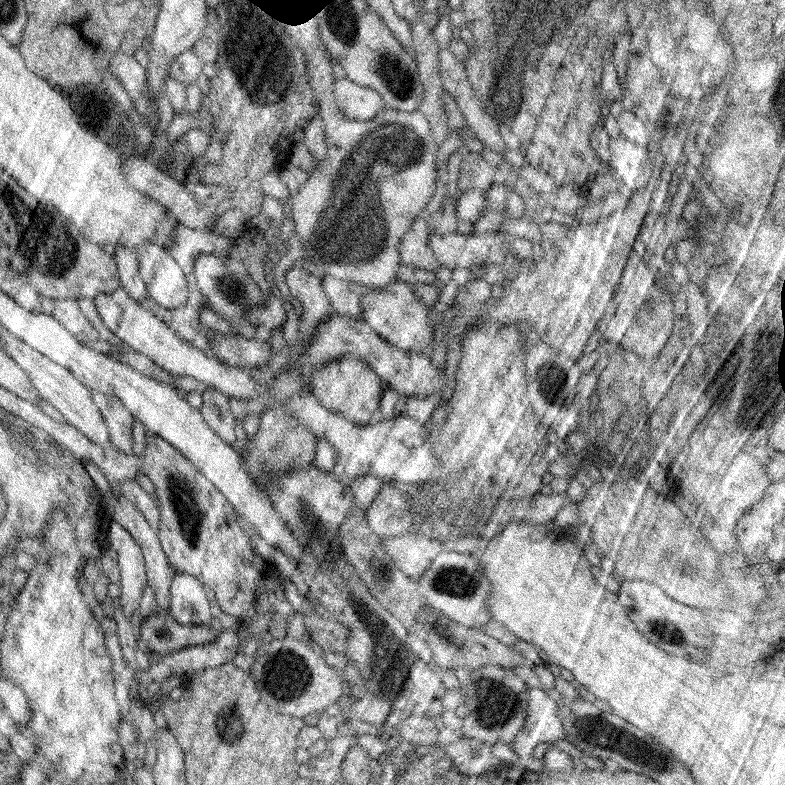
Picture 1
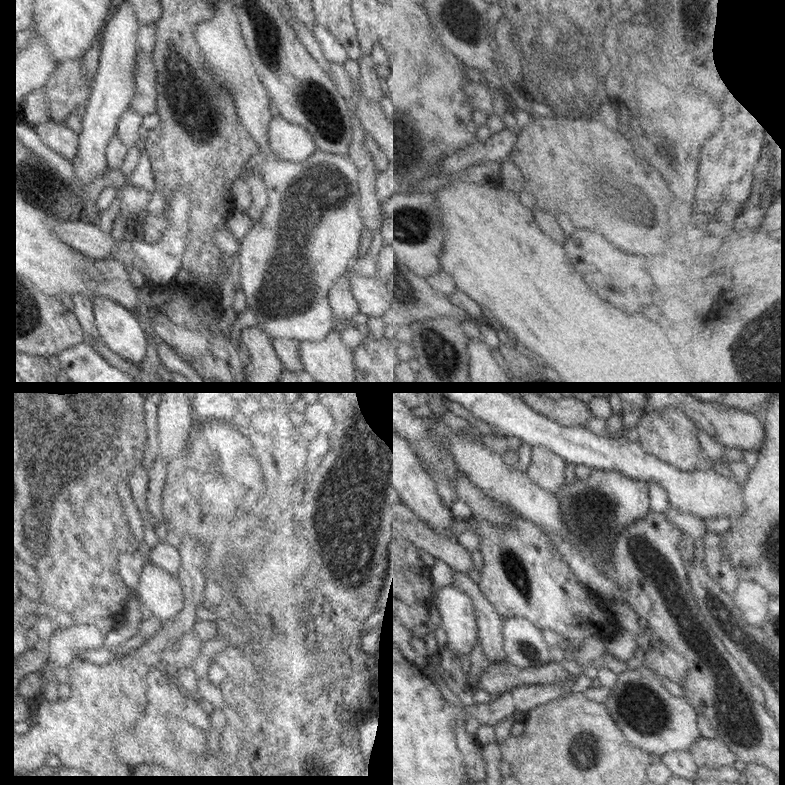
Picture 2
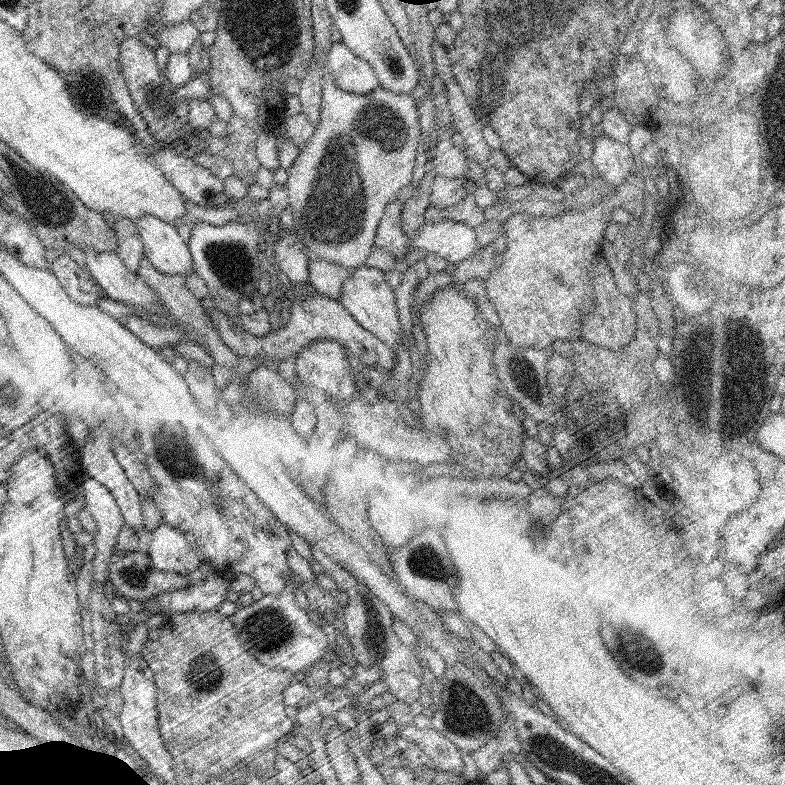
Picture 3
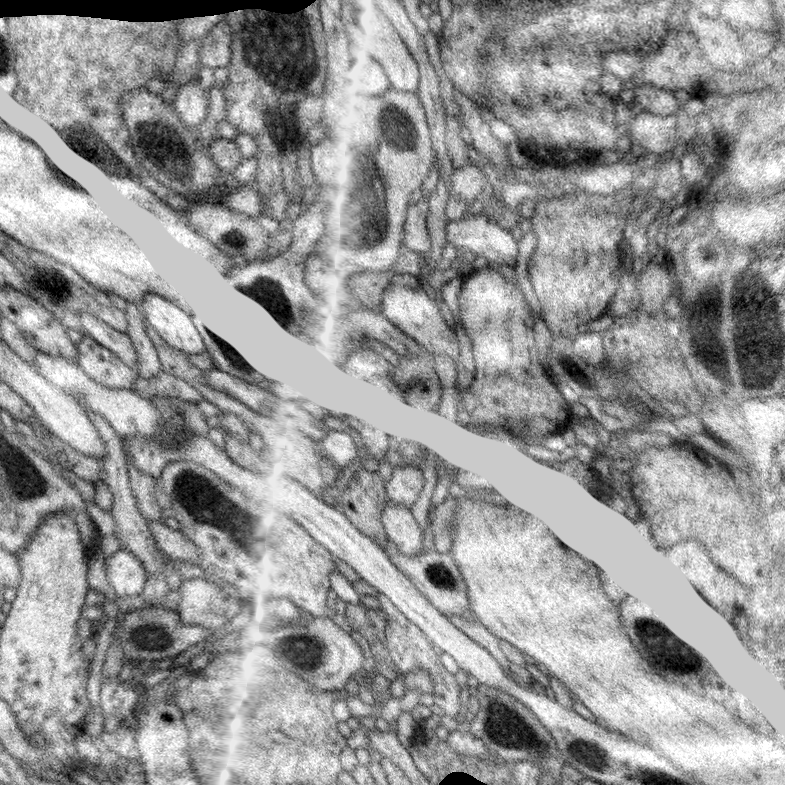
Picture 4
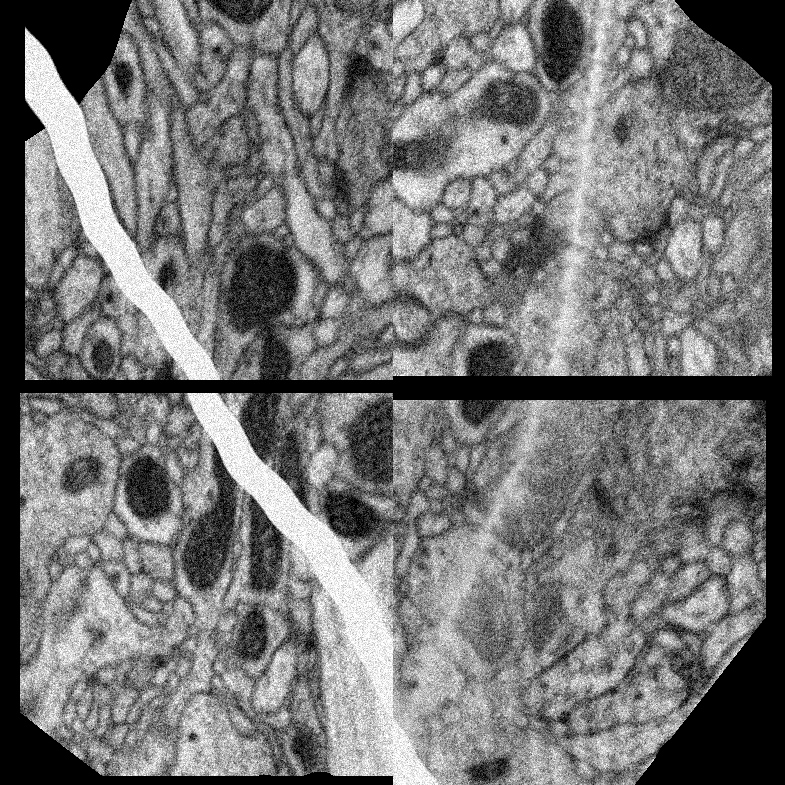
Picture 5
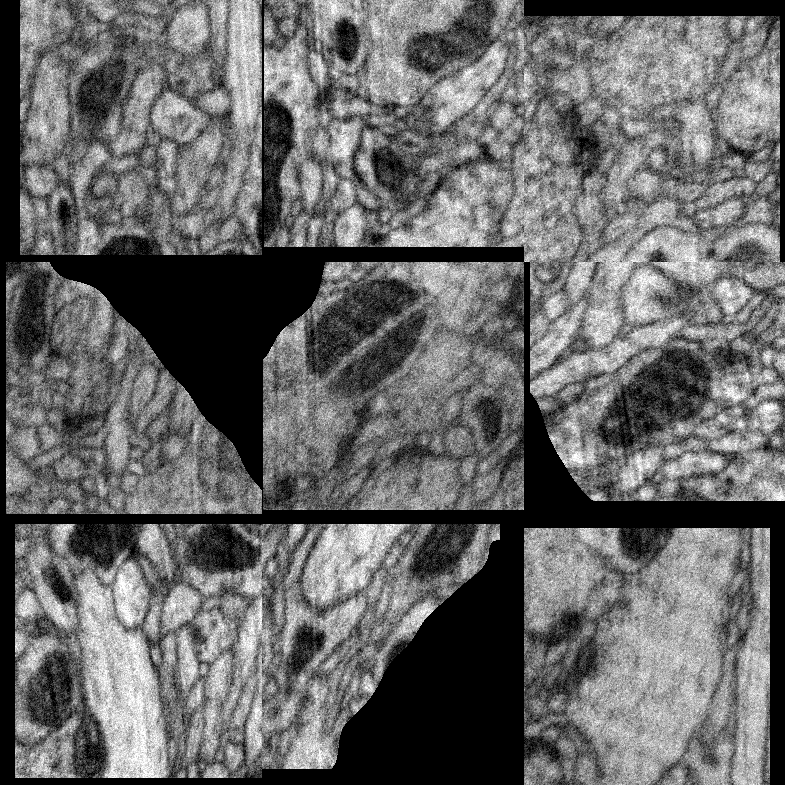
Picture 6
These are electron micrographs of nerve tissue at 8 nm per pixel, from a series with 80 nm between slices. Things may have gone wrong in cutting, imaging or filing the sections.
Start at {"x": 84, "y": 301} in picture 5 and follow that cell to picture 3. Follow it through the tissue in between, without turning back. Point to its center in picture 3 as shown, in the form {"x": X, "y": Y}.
{"x": 98, "y": 501}

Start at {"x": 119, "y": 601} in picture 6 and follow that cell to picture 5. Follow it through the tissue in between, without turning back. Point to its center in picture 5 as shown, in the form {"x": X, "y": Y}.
{"x": 310, "y": 75}

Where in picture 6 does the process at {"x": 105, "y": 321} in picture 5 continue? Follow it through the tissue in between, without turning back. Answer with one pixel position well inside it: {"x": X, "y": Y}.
{"x": 344, "y": 142}

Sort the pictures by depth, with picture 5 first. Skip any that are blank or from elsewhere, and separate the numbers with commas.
5, 2, 1, 3, 4, 6

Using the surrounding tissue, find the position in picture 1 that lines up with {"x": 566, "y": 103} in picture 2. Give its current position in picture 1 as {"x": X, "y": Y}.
{"x": 620, "y": 466}

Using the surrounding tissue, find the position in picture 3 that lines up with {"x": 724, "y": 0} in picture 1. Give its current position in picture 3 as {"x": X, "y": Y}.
{"x": 719, "y": 1}

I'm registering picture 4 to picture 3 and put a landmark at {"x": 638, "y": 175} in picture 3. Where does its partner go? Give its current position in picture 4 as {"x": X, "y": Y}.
{"x": 675, "y": 147}

